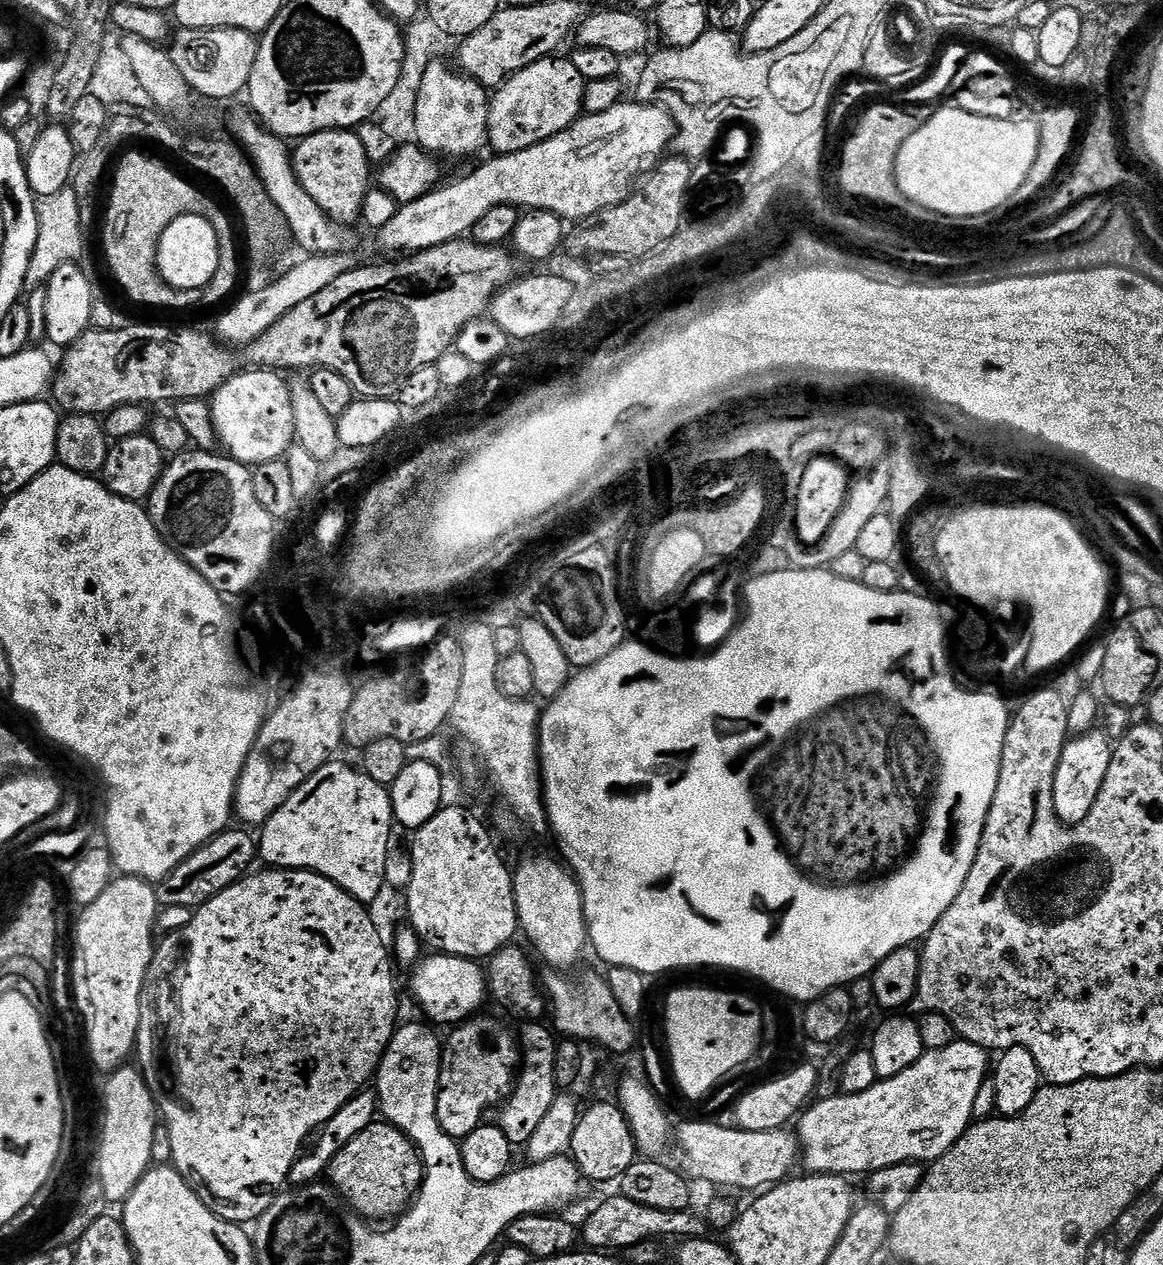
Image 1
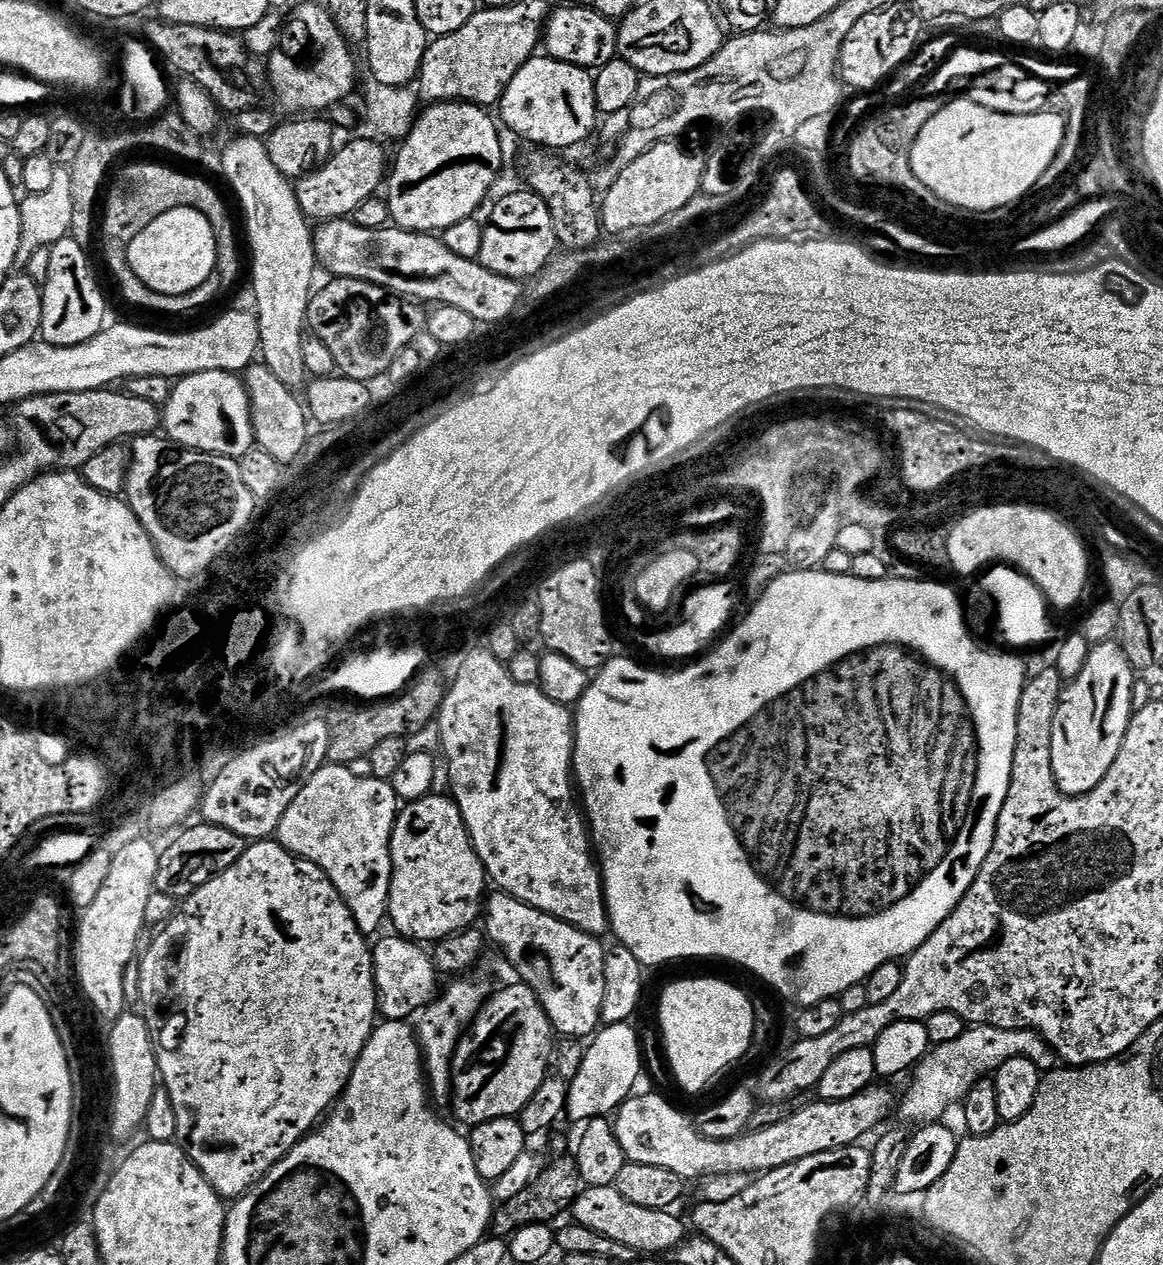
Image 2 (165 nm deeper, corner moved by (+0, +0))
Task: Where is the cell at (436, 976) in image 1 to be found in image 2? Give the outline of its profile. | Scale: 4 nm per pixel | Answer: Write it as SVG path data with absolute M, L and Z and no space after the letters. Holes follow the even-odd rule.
M399 934L391 935L381 935L375 941L377 944L374 944L372 948L372 973L376 983L376 1003L379 1015L384 1020L408 1020L436 999L438 973L432 964L431 955L427 951L423 952L420 949L423 947L417 941Z

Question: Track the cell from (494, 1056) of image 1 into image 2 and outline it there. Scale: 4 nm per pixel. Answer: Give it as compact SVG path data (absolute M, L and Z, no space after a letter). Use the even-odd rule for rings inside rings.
M515 982L501 992L493 991L488 1001L480 1008L475 1020L460 1037L452 1059L452 1112L467 1126L482 1122L494 1122L494 1118L516 1118L520 1111L538 1094L538 1086L550 1074L554 1064L554 1033L552 1023L542 1010L538 994L523 982Z

